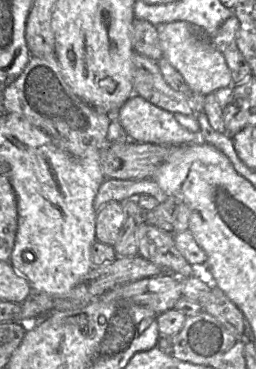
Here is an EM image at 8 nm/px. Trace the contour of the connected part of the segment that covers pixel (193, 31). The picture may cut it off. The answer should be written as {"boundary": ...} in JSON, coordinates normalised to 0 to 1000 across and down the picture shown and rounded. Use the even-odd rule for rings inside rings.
{"boundary":[[[719,57],[609,70],[637,154],[703,198],[738,241],[797,260],[902,233],[906,206],[871,146],[781,76]]]}

